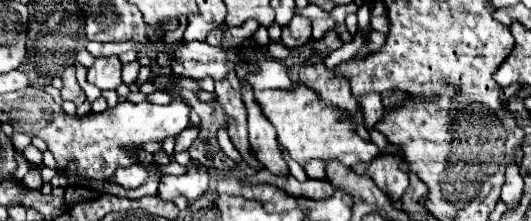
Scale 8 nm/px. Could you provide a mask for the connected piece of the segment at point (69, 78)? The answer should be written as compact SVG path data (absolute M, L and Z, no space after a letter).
M69 65L69 67L63 71L61 79L63 79L61 97L63 97L63 99L69 99L69 101L73 101L73 103L77 103L77 105L81 105L87 97L85 97L85 93L83 93L83 89L79 87L77 79L75 79L75 65Z

